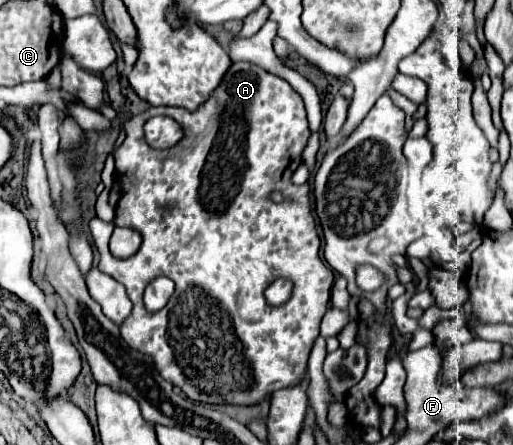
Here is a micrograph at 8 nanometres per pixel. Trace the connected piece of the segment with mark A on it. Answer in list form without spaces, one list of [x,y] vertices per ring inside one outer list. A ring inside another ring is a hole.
[[[233,62],[229,72],[225,74],[221,86],[213,92],[213,96],[197,112],[189,112],[189,110],[183,110],[183,108],[171,108],[171,106],[149,108],[149,110],[129,118],[125,122],[125,132],[127,132],[127,138],[119,146],[119,150],[115,152],[115,170],[117,170],[115,176],[119,178],[119,184],[121,184],[121,198],[119,198],[119,202],[115,206],[115,216],[113,216],[113,220],[109,224],[89,224],[89,232],[91,232],[93,244],[95,244],[95,248],[101,254],[99,270],[109,274],[117,282],[121,282],[127,288],[129,300],[133,302],[133,312],[131,312],[129,320],[125,320],[125,324],[121,326],[123,340],[129,344],[129,348],[151,356],[155,368],[159,370],[159,374],[165,380],[169,380],[173,386],[181,388],[181,392],[189,400],[201,402],[201,404],[207,404],[207,406],[219,406],[219,404],[255,406],[255,404],[261,404],[265,400],[265,396],[273,394],[275,390],[299,386],[303,382],[305,374],[307,374],[307,360],[309,360],[311,348],[315,344],[315,338],[319,336],[319,324],[321,324],[323,314],[327,312],[329,298],[331,298],[331,286],[333,286],[333,280],[335,280],[335,276],[329,270],[329,266],[325,266],[325,262],[319,258],[321,240],[316,230],[316,222],[311,216],[311,208],[309,208],[311,188],[308,183],[297,186],[291,182],[293,172],[301,164],[301,152],[303,152],[303,148],[307,144],[307,138],[311,134],[309,126],[307,126],[307,114],[305,114],[305,106],[303,106],[301,96],[291,88],[291,84],[287,80],[263,70],[261,66],[251,64],[251,62]],[[159,114],[171,116],[185,130],[183,140],[175,148],[155,150],[143,138],[143,124],[149,118],[159,116]],[[273,190],[279,190],[285,196],[285,200],[281,204],[275,204],[275,202],[271,202],[267,198]],[[115,226],[135,228],[143,236],[141,248],[133,256],[129,256],[125,260],[119,260],[115,256],[111,256],[111,252],[109,252],[109,238],[111,238],[111,232],[113,232]],[[159,276],[171,278],[175,282],[175,292],[173,292],[173,296],[169,298],[169,302],[167,302],[167,306],[163,310],[159,310],[155,314],[149,314],[145,310],[145,306],[143,306],[143,292],[145,292],[145,286],[153,278],[159,278]],[[277,278],[287,278],[287,280],[293,282],[291,298],[287,300],[287,304],[281,304],[279,308],[267,304],[265,294],[263,294],[265,288]]]

